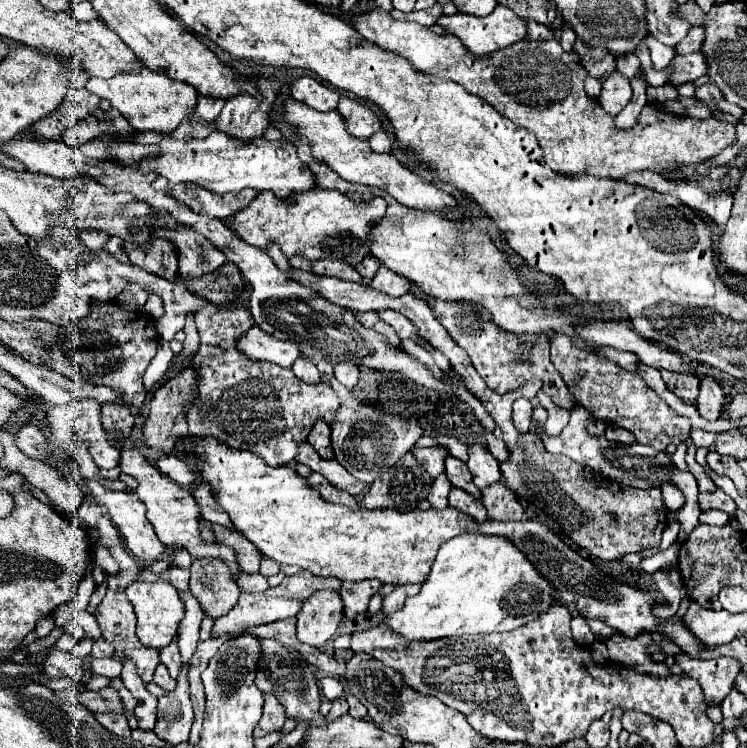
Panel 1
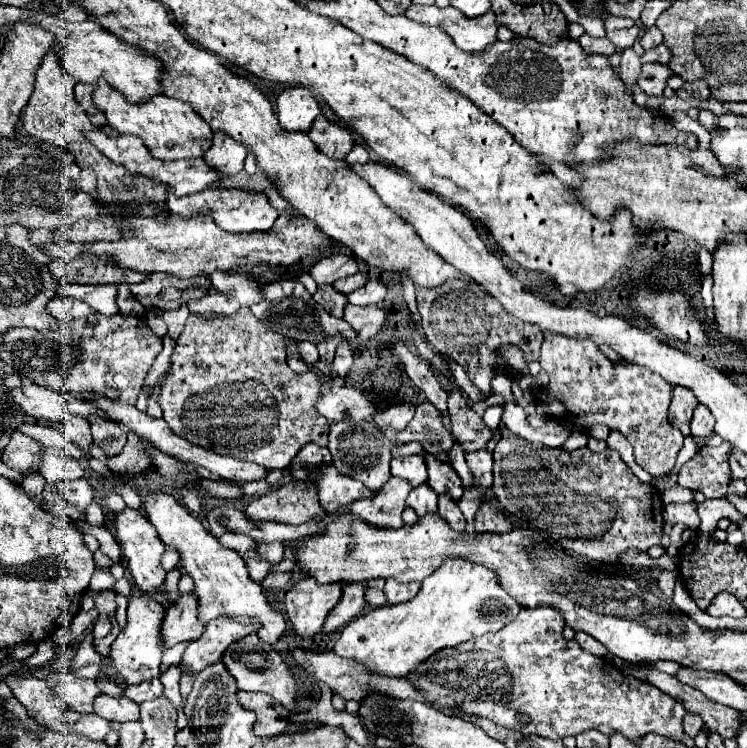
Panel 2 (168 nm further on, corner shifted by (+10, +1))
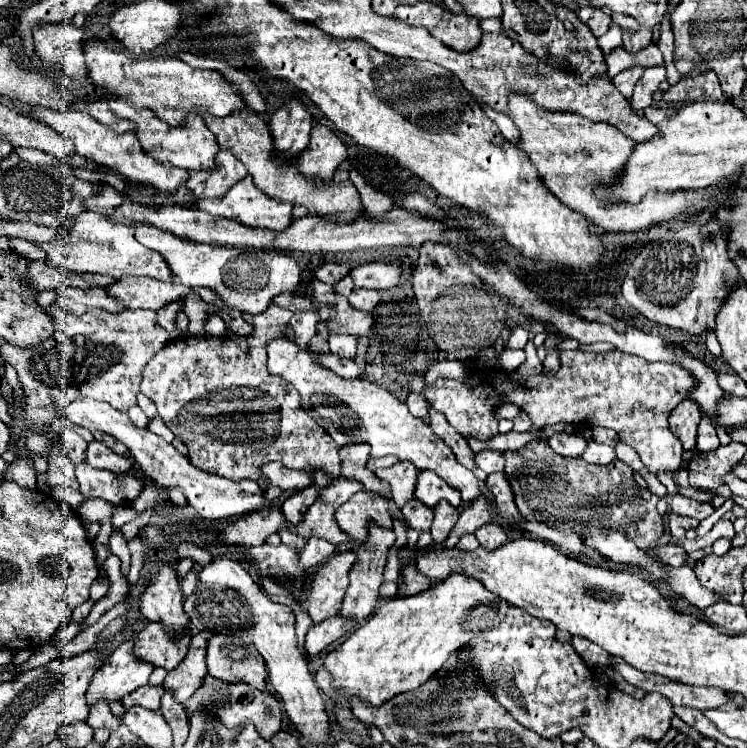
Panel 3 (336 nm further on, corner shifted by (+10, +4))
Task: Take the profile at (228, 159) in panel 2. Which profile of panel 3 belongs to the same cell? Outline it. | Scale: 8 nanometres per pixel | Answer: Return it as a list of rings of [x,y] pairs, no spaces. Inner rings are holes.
[[[218,151],[216,155],[216,171],[206,171],[206,173],[196,173],[192,171],[186,189],[192,191],[196,199],[216,199],[224,197],[228,189],[244,179],[248,175],[248,169],[230,153],[230,151]]]

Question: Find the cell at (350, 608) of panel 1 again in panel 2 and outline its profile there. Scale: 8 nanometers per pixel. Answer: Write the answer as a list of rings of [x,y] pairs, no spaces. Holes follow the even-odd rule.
[[[352,582],[342,584],[340,604],[336,604],[336,608],[328,614],[328,620],[324,622],[324,632],[338,630],[340,626],[348,624],[362,612],[362,608],[366,606],[364,590],[366,590],[364,584],[352,584]]]

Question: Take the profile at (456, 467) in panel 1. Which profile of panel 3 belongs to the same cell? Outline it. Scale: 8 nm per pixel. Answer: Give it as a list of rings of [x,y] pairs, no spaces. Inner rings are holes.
[[[422,471],[418,475],[414,497],[418,501],[424,501],[426,507],[436,507],[436,503],[442,499],[450,501],[454,507],[460,507],[460,503],[462,503],[460,493],[456,489],[452,489],[448,483],[444,483],[440,477],[436,477],[436,473],[432,473],[432,471]]]

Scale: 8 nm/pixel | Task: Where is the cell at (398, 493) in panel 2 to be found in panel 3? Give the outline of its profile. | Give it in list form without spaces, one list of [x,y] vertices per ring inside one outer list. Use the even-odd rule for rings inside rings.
[[[370,525],[370,531],[368,531],[368,541],[362,543],[362,547],[354,547],[352,551],[358,555],[358,563],[354,565],[354,569],[350,571],[350,585],[348,585],[348,591],[346,591],[346,597],[344,597],[344,603],[342,603],[342,609],[340,609],[340,617],[346,617],[346,619],[354,619],[358,623],[366,621],[372,613],[374,613],[374,607],[380,599],[378,595],[378,587],[382,585],[384,581],[384,565],[386,565],[386,557],[388,557],[388,551],[390,547],[394,545],[396,541],[396,535],[392,529],[384,529],[384,527],[378,527],[378,525]]]

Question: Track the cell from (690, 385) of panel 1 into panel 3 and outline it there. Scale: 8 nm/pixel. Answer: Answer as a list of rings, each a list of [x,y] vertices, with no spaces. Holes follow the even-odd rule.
[[[692,399],[682,401],[672,411],[672,417],[668,419],[670,431],[680,439],[684,451],[692,451],[696,447],[696,429],[700,419],[702,419],[702,411]]]

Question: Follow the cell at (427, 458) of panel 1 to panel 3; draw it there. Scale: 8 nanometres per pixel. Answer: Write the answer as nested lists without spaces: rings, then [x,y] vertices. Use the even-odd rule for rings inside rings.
[[[398,461],[388,469],[376,469],[376,477],[390,485],[390,501],[402,509],[414,497],[414,485],[418,471],[408,461]]]

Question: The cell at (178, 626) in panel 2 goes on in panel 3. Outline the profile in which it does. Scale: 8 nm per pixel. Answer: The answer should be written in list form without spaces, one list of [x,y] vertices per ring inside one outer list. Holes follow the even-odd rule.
[[[148,623],[140,633],[134,635],[134,653],[144,663],[172,671],[186,657],[188,643],[190,633],[182,639],[172,641],[172,637],[168,637],[168,631],[164,631],[164,625]]]

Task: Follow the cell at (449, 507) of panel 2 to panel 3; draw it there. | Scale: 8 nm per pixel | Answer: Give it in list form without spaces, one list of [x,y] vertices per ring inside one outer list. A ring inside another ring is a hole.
[[[440,501],[436,507],[434,507],[434,523],[432,523],[432,537],[436,543],[444,541],[448,537],[448,533],[452,531],[452,527],[456,525],[456,517],[458,517],[458,509],[452,507],[448,501]]]

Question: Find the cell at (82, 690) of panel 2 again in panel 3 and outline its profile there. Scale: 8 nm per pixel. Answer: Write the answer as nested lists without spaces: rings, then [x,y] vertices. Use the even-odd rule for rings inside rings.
[[[98,701],[94,707],[90,707],[90,717],[86,721],[92,729],[100,729],[106,727],[110,731],[114,731],[120,725],[120,719],[110,711],[106,701]]]

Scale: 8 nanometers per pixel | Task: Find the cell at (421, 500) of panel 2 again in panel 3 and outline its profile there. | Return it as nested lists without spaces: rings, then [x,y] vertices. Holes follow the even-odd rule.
[[[408,501],[408,505],[402,507],[402,515],[404,519],[408,521],[408,525],[412,529],[416,529],[418,533],[420,531],[430,531],[430,525],[432,525],[432,517],[434,517],[434,511],[430,507],[426,507],[424,503],[420,501]]]

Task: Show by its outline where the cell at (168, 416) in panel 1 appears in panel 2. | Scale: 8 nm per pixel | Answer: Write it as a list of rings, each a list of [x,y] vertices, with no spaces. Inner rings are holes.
[[[128,432],[128,442],[124,446],[124,450],[108,460],[108,468],[114,474],[140,474],[144,470],[148,470],[152,464],[150,456],[148,456],[148,446],[146,440],[138,438],[136,434]]]

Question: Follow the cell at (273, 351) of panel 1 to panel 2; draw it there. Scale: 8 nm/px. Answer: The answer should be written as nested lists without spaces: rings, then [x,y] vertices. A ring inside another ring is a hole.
[[[300,342],[298,344],[298,352],[302,354],[302,358],[308,362],[308,364],[314,364],[318,360],[318,350],[312,342]]]

